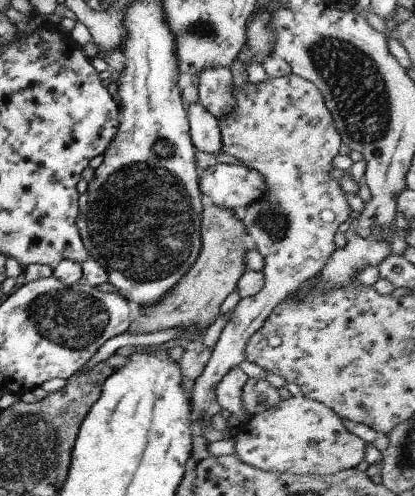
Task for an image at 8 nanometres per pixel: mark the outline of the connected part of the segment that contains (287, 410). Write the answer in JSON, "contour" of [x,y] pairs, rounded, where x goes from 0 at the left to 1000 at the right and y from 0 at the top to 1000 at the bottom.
{"contour":[[[723,794],[694,800],[576,855],[564,875],[564,917],[641,952],[790,960],[853,944],[877,927],[882,891],[834,865],[795,823]]]}

